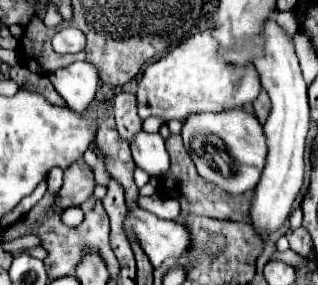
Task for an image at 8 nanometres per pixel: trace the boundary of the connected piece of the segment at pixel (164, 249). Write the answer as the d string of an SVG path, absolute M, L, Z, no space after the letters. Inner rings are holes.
M143 209L127 213L127 217L123 221L123 231L127 237L133 237L141 245L141 249L147 253L153 267L159 267L167 259L177 259L189 247L189 233L181 223L159 219L153 213L143 211Z

